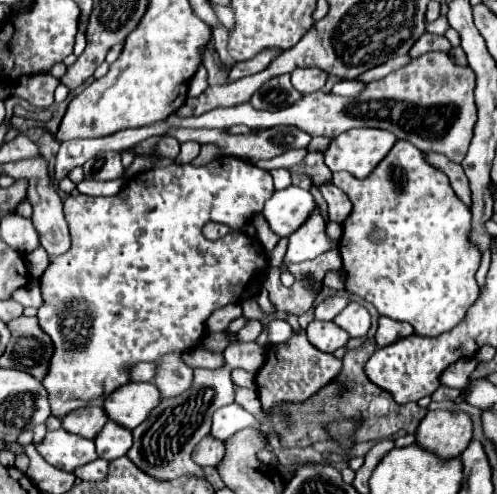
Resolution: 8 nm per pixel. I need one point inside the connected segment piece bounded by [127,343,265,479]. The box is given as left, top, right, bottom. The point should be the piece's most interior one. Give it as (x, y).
(162, 444)

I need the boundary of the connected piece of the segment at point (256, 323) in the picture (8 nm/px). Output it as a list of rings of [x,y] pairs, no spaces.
[[[247,319],[245,327],[237,333],[237,337],[239,337],[239,341],[255,341],[259,337],[261,329],[263,329],[263,325],[259,319]]]

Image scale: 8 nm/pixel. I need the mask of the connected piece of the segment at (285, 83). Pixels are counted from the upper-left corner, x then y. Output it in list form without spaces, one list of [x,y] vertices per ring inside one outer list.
[[[279,75],[271,81],[267,81],[253,97],[251,97],[251,105],[255,109],[267,109],[267,111],[279,111],[285,107],[291,107],[291,103],[299,101],[299,91],[293,89],[289,75]]]

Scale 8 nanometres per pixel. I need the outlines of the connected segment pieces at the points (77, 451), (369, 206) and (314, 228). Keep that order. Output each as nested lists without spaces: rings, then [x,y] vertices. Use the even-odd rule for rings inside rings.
[[[65,429],[49,431],[41,443],[35,443],[35,449],[47,463],[69,473],[97,457],[93,439],[71,435]]]
[[[399,139],[369,177],[357,179],[351,173],[333,173],[333,185],[345,191],[353,203],[339,243],[347,291],[373,303],[379,315],[411,323],[417,335],[433,337],[453,329],[479,295],[475,273],[481,255],[471,243],[471,211],[451,189],[447,175],[427,163],[425,153],[413,143]]]
[[[319,205],[311,215],[307,217],[307,223],[299,227],[289,237],[289,247],[283,257],[283,267],[289,267],[291,263],[301,263],[305,259],[315,259],[317,255],[333,249],[331,241],[325,237],[325,217],[319,211]]]

